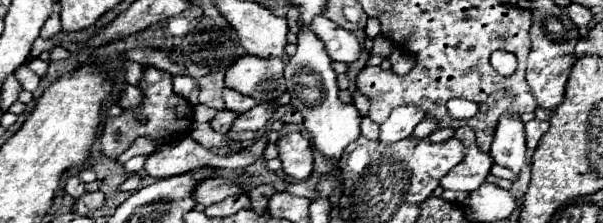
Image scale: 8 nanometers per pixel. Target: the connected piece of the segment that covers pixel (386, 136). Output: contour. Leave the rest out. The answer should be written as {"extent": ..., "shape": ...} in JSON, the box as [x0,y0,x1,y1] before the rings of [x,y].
{"extent":[379,105,425,143],"shape":[[[405,105],[405,107],[397,107],[391,111],[389,119],[381,125],[381,135],[379,135],[379,141],[383,143],[395,143],[395,141],[401,141],[405,137],[409,137],[415,129],[415,125],[425,117],[425,113],[421,111],[421,107],[411,107],[411,105]]]}

